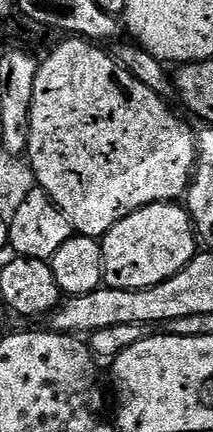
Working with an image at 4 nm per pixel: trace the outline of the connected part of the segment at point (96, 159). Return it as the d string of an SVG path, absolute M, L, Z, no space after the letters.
M69 36L61 41L65 42L59 43L46 58L42 57L37 67L35 92L31 96L31 112L29 113L30 136L27 162L32 167L36 185L45 190L47 196L51 196L51 200L61 209L63 216L67 216L74 231L80 237L100 240L112 226L119 224L119 220L131 216L131 212L156 202L177 202L186 197L197 164L197 140L194 127L189 127L179 115L172 114L169 111L170 103L166 99L160 98L155 92L151 92L151 88L147 88L147 84L135 80L128 74L117 63L116 57L110 51L109 54L105 51L108 49L76 36Z

